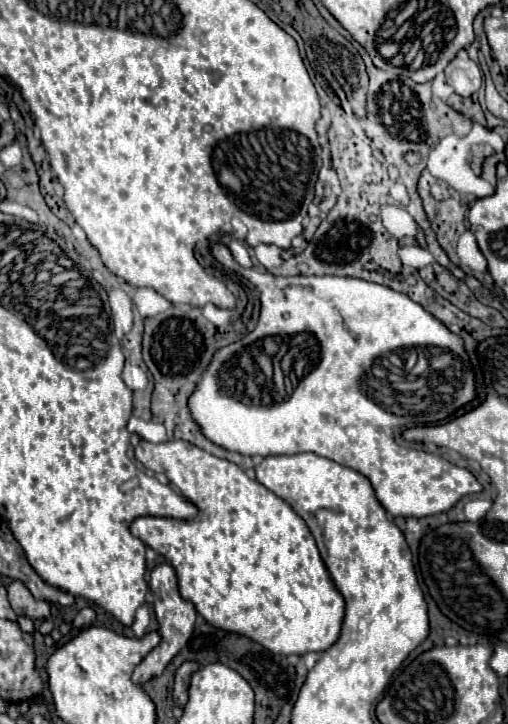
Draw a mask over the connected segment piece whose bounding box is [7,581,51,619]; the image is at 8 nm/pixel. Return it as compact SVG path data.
M13 581L7 587L9 603L17 615L27 615L31 619L47 619L49 617L49 603L35 599L29 589L21 581Z

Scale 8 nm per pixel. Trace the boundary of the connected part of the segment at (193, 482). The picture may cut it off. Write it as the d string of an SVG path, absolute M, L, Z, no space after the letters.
M141 441L135 447L135 457L153 473L158 473L157 467L161 467L171 484L199 509L199 515L191 521L139 517L131 523L131 533L173 565L181 597L191 601L209 625L245 635L277 655L319 653L337 641L345 601L333 587L305 521L283 499L249 479L235 463L219 459L187 441L167 441L159 445Z

